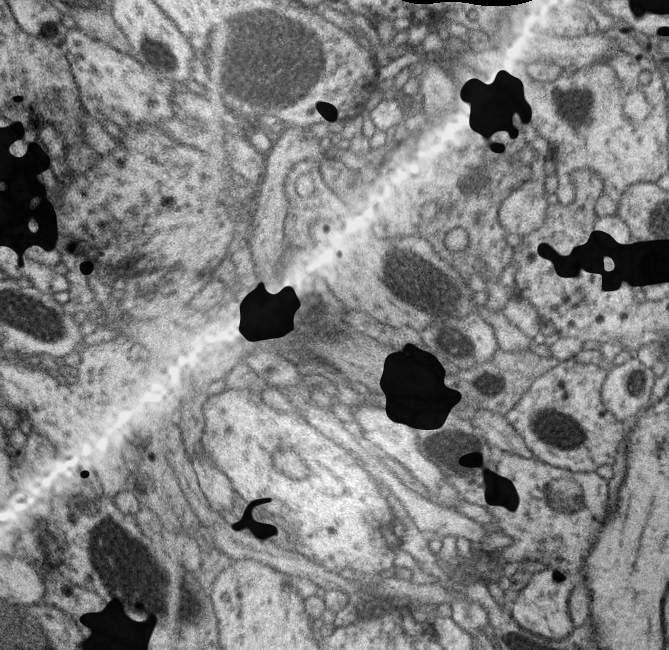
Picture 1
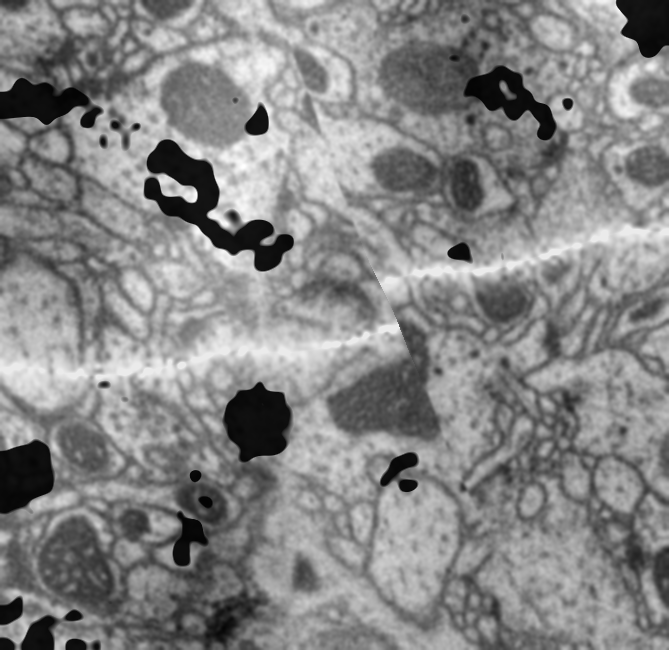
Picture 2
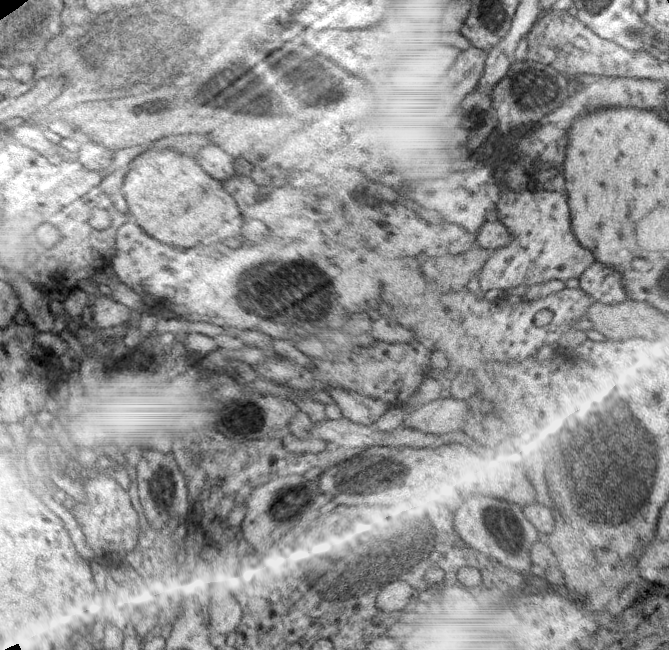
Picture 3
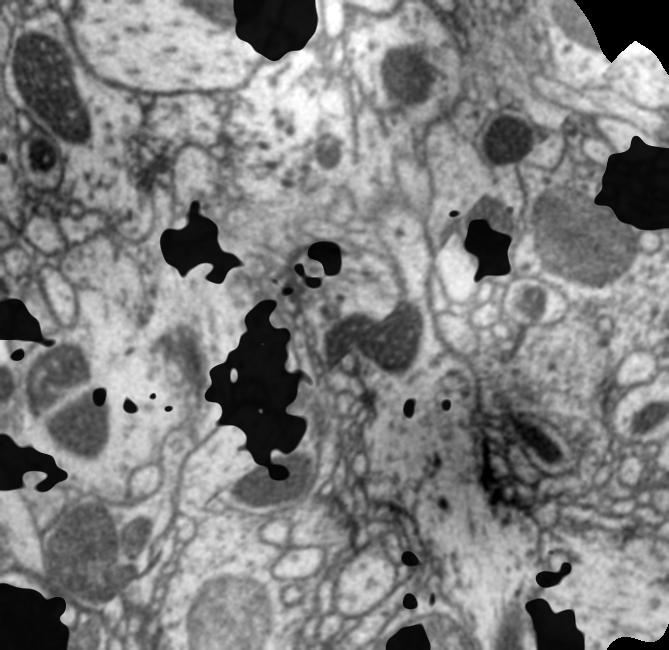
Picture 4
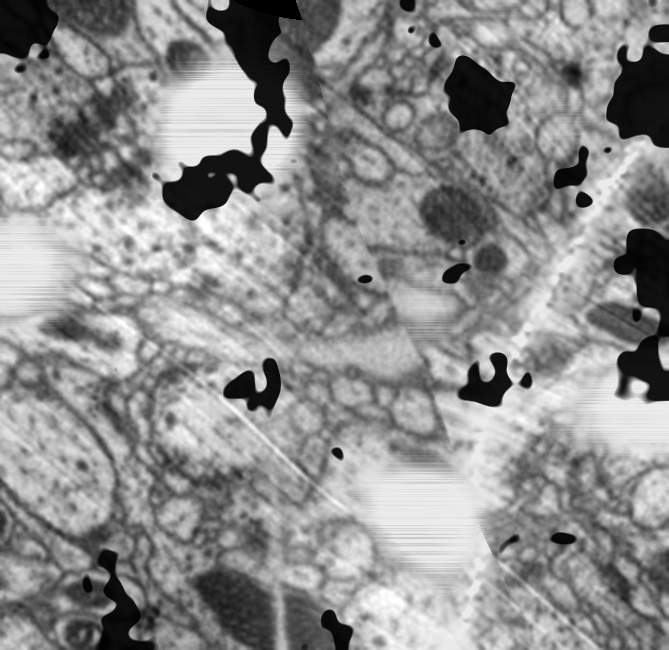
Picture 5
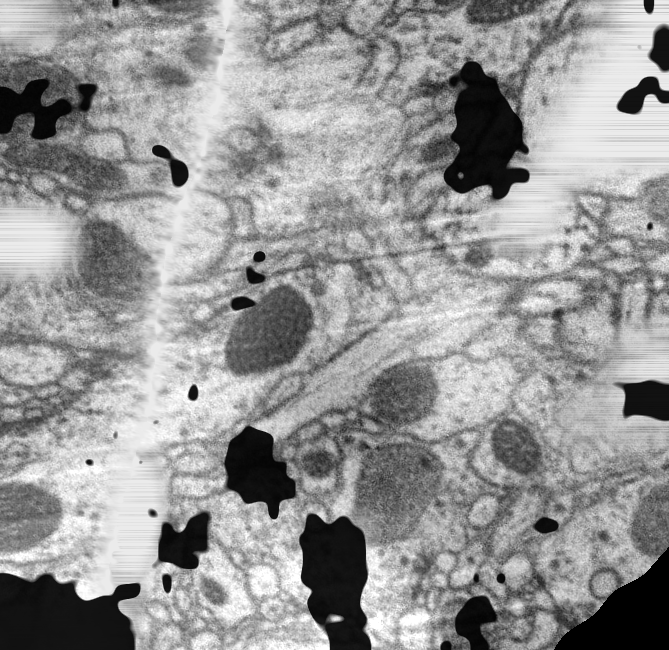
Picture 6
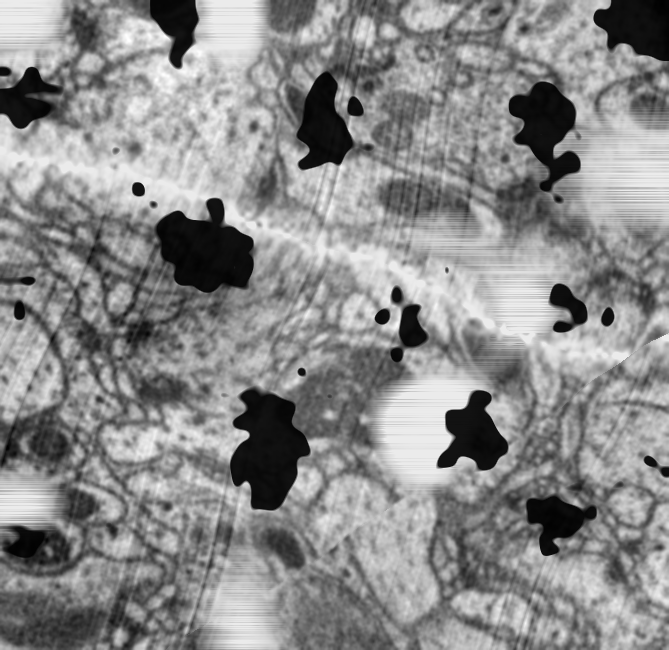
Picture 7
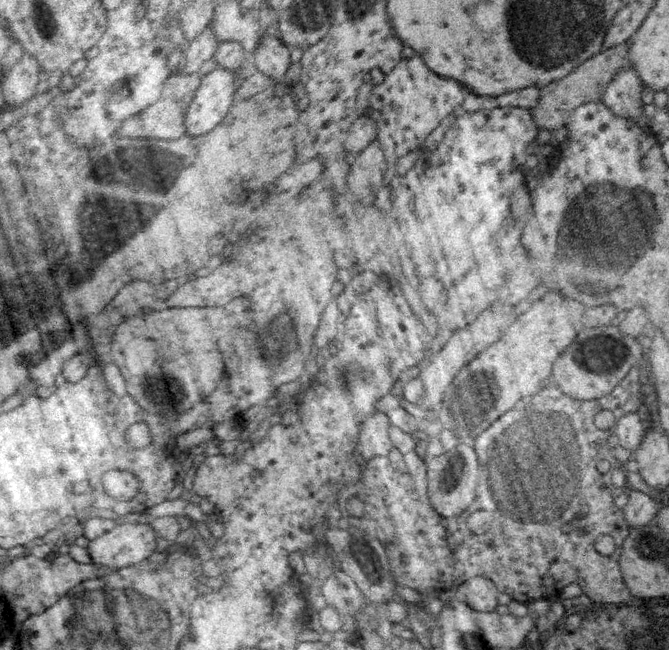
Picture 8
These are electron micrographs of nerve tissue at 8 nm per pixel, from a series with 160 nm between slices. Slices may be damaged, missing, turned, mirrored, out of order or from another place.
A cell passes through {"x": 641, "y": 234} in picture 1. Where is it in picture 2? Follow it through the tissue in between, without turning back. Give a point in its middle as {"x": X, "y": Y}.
{"x": 642, "y": 89}

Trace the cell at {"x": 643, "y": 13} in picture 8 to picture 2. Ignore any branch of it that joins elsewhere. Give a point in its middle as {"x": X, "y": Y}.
{"x": 55, "y": 183}

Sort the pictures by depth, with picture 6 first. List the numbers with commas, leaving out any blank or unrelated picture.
6, 4, 8, 3, 2, 7, 5, 1

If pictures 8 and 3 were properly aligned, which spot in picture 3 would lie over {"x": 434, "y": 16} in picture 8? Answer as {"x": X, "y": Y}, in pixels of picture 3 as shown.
{"x": 614, "y": 191}

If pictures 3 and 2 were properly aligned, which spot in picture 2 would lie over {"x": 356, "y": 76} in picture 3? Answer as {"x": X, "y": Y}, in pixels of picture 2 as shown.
{"x": 222, "y": 547}

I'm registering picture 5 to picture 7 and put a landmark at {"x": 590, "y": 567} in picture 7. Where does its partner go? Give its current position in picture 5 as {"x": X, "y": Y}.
{"x": 600, "y": 576}

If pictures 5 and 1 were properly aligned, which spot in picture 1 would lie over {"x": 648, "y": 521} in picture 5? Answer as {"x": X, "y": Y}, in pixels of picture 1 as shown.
{"x": 532, "y": 620}

